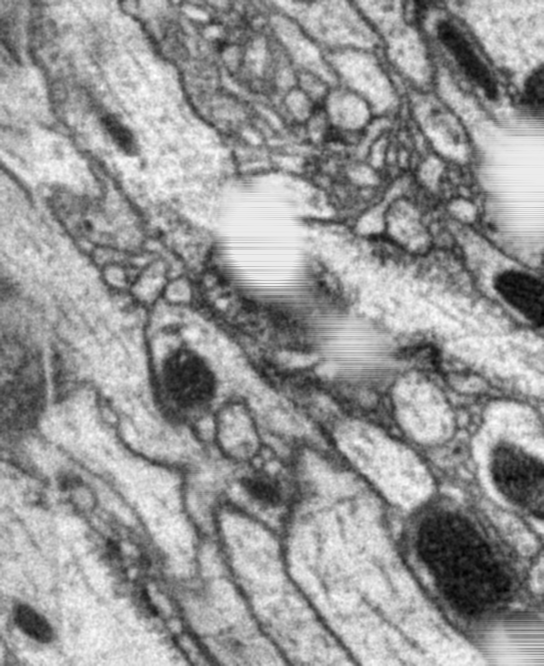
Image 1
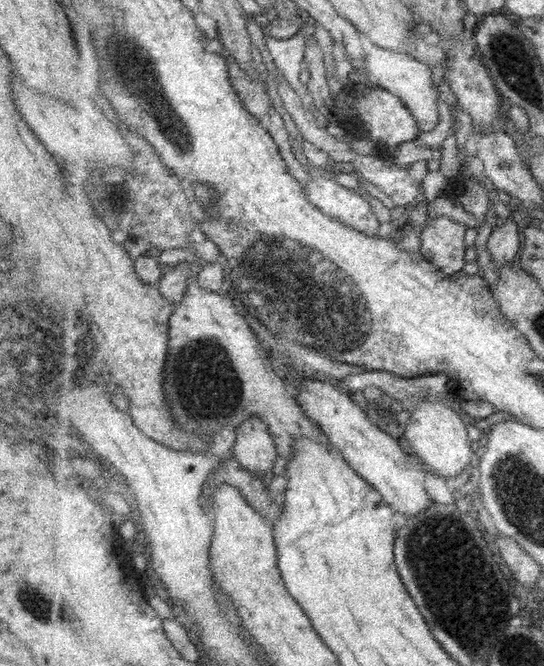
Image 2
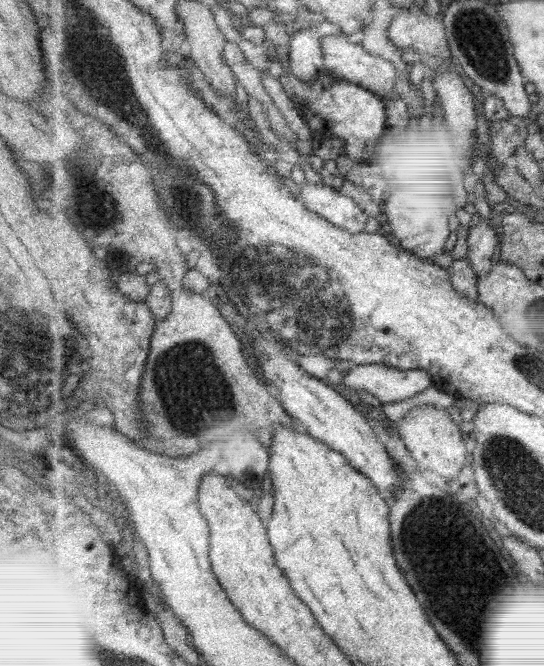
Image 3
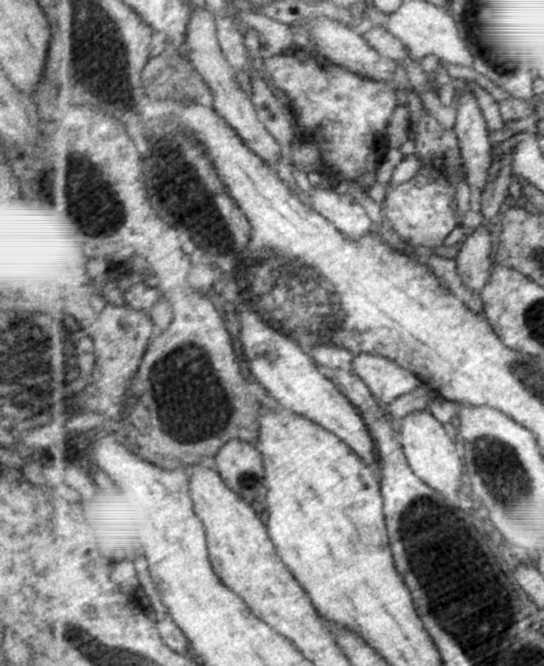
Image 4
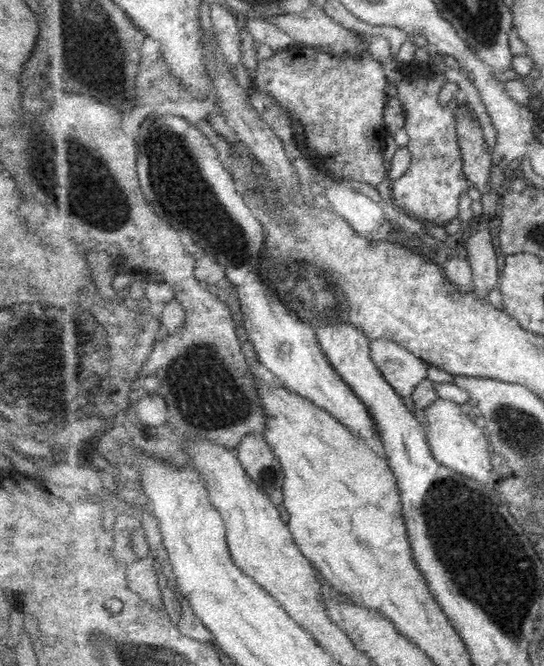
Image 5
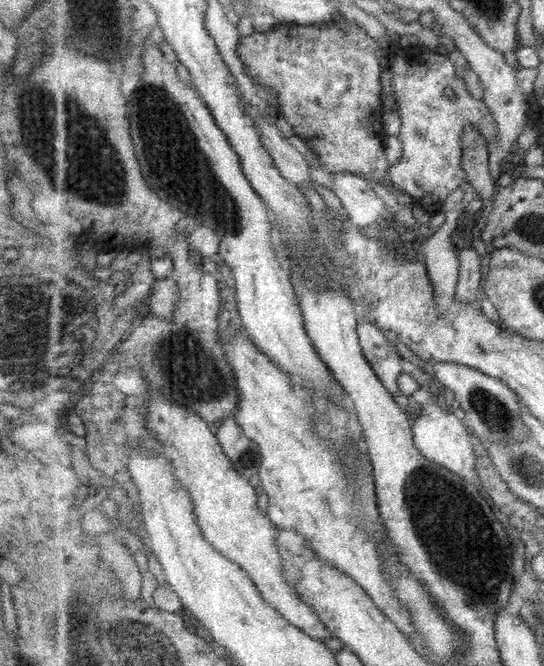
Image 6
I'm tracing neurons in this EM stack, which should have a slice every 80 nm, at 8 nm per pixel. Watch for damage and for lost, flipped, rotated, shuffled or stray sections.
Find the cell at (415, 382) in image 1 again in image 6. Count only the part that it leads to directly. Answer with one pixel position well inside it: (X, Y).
(443, 438)

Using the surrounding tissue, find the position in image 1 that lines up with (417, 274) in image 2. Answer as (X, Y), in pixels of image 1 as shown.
(382, 252)

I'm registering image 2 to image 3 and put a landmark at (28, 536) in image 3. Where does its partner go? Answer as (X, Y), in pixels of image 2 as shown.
(31, 521)

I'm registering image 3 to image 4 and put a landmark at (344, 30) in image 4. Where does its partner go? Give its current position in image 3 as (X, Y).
(340, 36)

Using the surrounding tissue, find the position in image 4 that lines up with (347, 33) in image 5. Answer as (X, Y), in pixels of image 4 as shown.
(353, 38)

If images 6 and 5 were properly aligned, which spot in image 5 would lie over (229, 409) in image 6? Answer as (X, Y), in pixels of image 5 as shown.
(249, 429)

